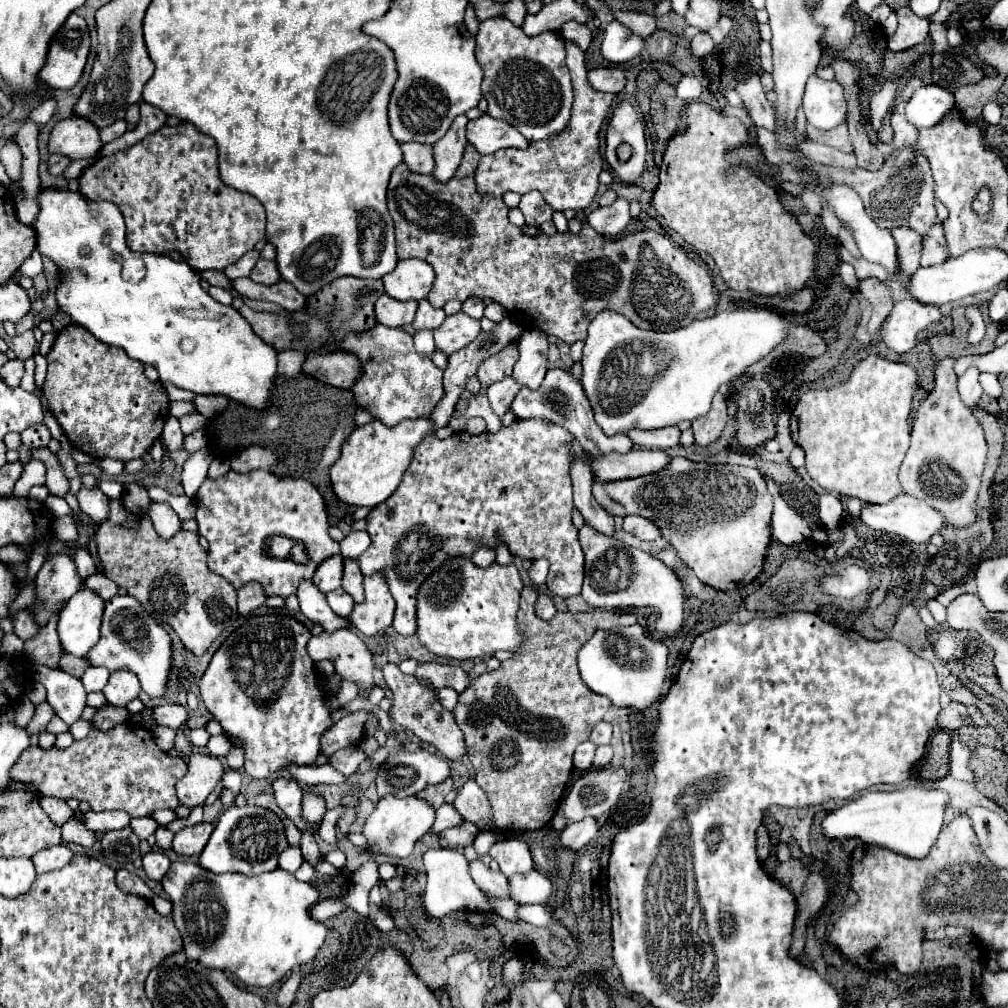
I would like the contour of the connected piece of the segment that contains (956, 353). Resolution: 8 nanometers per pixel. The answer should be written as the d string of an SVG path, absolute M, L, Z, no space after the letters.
M958 307L952 311L954 319L954 333L952 335L932 335L928 337L930 349L932 349L932 359L938 365L944 357L964 357L964 355L984 355L994 349L994 339L1000 333L1000 327L994 327L992 321L988 321L988 315L984 311L984 321L986 321L986 337L980 345L968 345L966 335L968 335L968 321L964 319L964 307Z

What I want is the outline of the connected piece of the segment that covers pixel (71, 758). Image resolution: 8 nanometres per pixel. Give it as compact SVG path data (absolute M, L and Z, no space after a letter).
M120 723L110 731L90 729L88 737L74 741L68 749L44 751L40 747L28 747L12 779L34 785L40 795L52 795L56 799L74 797L88 801L94 811L122 809L130 817L146 817L156 809L174 809L180 801L176 797L176 781L186 775L186 761L176 759L160 751L154 741L154 733L134 723Z

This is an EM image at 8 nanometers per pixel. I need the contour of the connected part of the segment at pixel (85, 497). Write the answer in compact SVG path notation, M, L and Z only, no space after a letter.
M82 485L78 491L78 503L80 503L80 509L96 525L100 525L100 521L104 521L104 517L108 517L108 497L98 487L88 489Z

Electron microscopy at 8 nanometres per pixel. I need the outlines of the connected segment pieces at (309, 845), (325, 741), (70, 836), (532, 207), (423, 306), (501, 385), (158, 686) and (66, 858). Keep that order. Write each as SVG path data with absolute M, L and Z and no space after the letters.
M304 833L302 841L300 841L300 849L302 849L302 855L304 855L304 861L308 861L312 867L318 865L318 861L322 859L322 853L318 851L318 845L314 841L314 835L312 833Z
M356 711L356 713L342 717L338 723L334 723L320 739L322 753L326 753L330 757L338 749L358 745L362 741L362 731L364 731L366 719L368 719L366 711Z
M76 817L68 819L62 827L62 841L64 843L78 843L82 847L92 847L96 841L96 835L84 827L84 823Z
M530 191L530 193L522 195L522 201L520 201L518 207L520 207L520 211L526 217L526 225L532 225L532 227L540 227L542 223L550 221L552 213L554 213L546 205L546 201L542 199L540 191Z
M424 299L424 301L418 303L418 311L416 311L416 319L414 319L412 327L414 327L416 331L420 331L420 329L436 329L438 325L442 325L444 317L446 317L446 313L444 313L442 309L432 307L432 305Z
M506 377L502 381L496 381L496 383L488 385L486 393L488 393L490 405L492 405L492 409L498 417L502 417L510 409L518 391L520 391L520 383L514 377Z
M116 595L104 603L102 635L98 645L88 653L94 667L106 667L108 671L128 669L140 679L142 691L150 697L162 697L166 677L170 673L170 637L162 625L152 621L144 613L142 605L130 595Z
M56 845L50 849L38 851L32 861L36 865L36 873L48 873L52 869L62 869L72 859L72 851L66 845Z

